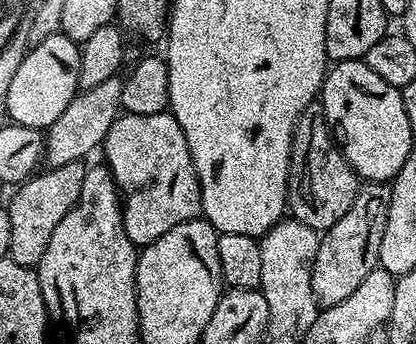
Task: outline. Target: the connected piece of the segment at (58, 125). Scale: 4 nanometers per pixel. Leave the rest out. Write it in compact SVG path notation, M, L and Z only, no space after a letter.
M122 79L105 80L94 88L80 89L55 124L48 127L45 139L44 163L48 169L62 167L63 164L82 161L89 152L104 143L111 124L120 115Z

